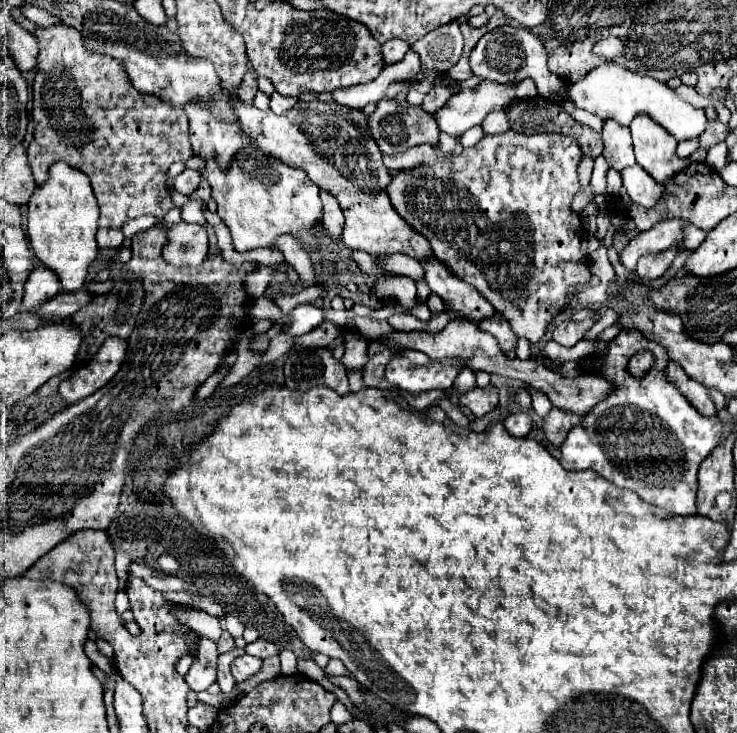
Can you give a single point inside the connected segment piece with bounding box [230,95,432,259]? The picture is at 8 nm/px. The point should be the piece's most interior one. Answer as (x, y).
(336, 150)

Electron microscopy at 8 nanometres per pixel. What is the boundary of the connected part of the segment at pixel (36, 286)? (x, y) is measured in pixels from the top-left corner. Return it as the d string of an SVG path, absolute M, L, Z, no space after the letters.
M40 265L30 273L30 277L26 281L26 293L24 293L22 307L24 309L34 309L34 305L40 305L42 301L48 301L58 291L60 291L60 281L54 275L54 271Z

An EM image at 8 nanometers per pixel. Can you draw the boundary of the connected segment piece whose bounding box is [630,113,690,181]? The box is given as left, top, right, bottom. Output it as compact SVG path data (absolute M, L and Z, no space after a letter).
M638 113L632 123L632 141L636 163L656 181L666 181L680 173L690 161L676 157L676 139L662 129L650 115Z

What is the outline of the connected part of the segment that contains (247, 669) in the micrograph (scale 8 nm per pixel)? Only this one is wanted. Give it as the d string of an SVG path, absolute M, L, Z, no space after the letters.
M240 655L240 657L236 657L236 659L232 661L230 667L232 667L232 675L234 675L236 683L240 683L240 681L244 681L246 677L258 673L260 667L262 667L262 661L260 661L258 657L252 657L252 655Z

